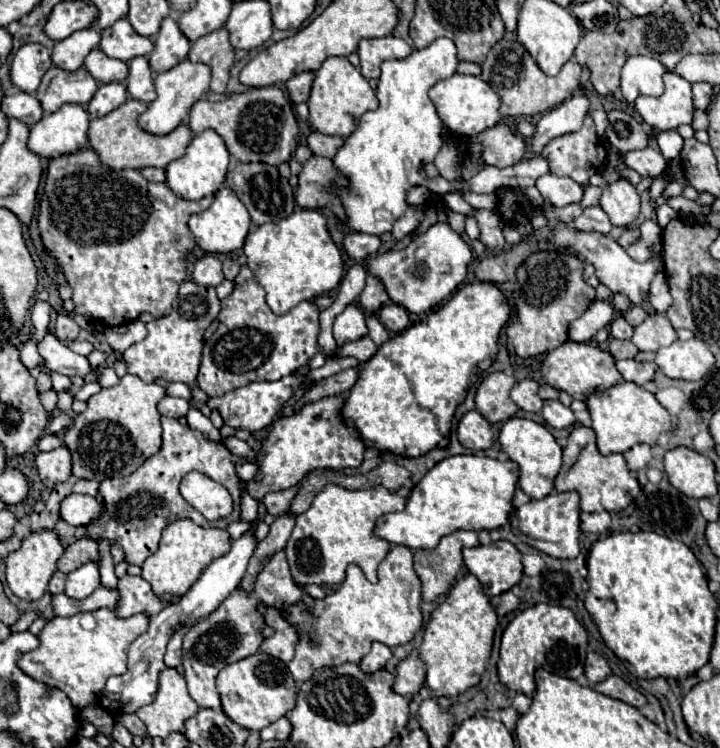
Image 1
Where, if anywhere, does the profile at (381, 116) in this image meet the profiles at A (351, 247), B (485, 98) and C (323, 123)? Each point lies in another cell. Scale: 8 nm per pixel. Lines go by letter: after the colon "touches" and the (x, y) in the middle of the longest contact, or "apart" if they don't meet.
A: touches (362, 232)
B: touches (433, 101)
C: touches (365, 112)

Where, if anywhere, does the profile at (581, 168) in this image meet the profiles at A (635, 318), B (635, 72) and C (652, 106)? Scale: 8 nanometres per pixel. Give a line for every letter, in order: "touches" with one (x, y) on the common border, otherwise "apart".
A: apart
B: apart
C: apart

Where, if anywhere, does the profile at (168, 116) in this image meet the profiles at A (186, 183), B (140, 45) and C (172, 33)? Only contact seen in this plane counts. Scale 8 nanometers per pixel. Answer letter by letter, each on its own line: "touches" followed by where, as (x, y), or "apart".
A: apart
B: apart
C: touches (170, 67)

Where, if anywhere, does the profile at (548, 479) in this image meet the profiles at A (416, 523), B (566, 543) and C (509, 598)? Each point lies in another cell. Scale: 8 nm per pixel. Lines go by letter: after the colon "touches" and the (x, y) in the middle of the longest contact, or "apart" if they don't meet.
A: touches (518, 466)
B: touches (543, 497)
C: apart

